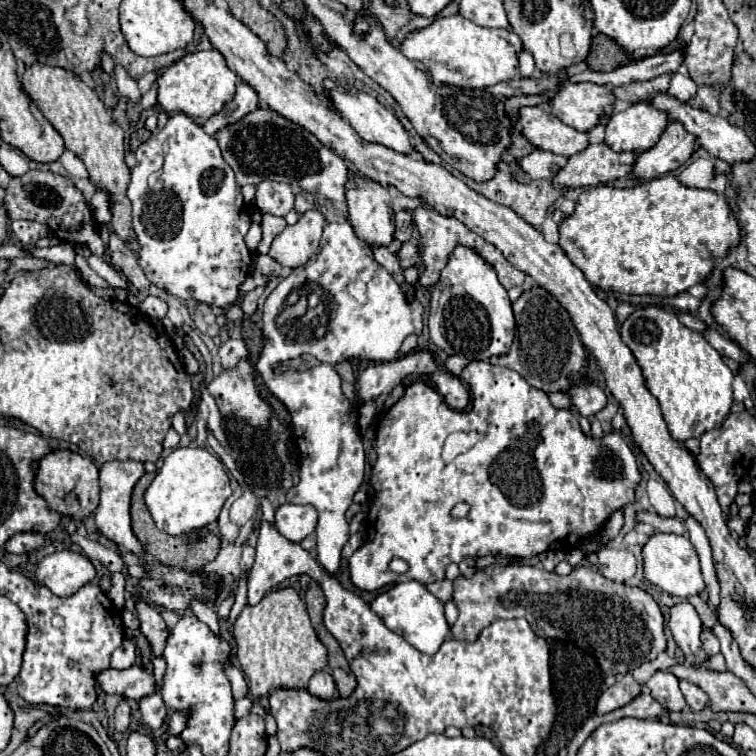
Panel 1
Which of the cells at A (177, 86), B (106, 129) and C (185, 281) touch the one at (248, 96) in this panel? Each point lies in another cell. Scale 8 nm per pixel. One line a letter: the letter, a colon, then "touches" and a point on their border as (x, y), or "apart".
A: touches (224, 106)
B: apart
C: touches (206, 132)

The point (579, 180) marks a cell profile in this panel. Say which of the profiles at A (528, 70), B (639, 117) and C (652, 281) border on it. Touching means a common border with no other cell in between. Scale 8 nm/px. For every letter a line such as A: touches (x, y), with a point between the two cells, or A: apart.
A: apart
B: touches (620, 150)
C: touches (596, 186)

